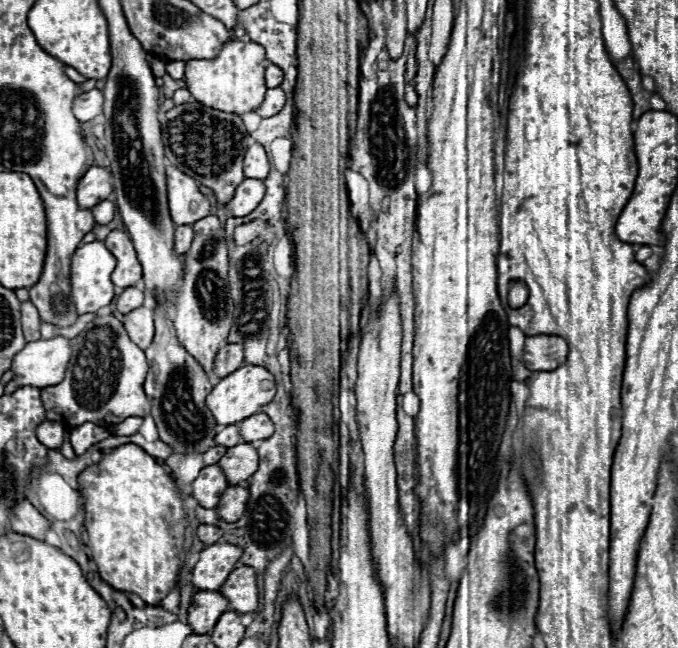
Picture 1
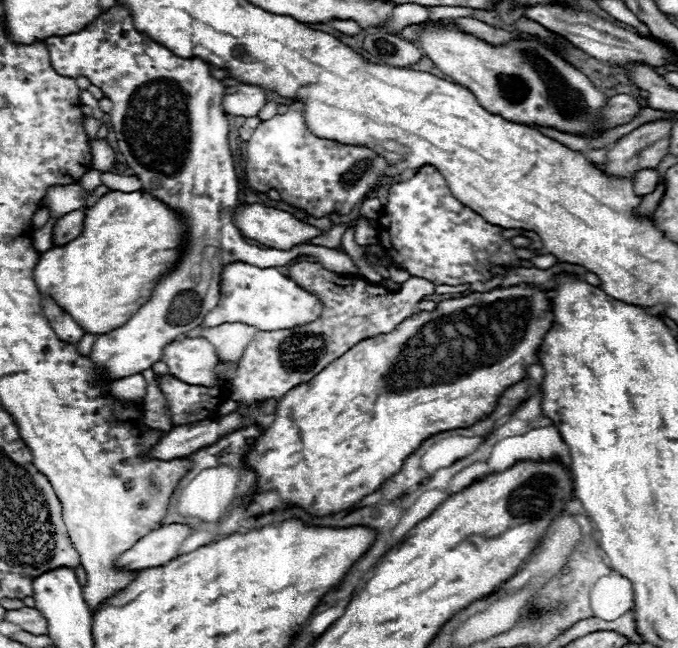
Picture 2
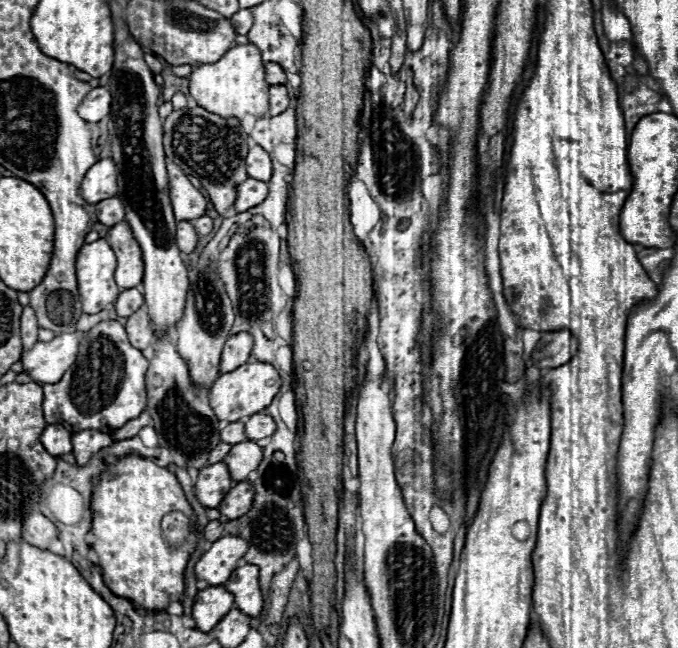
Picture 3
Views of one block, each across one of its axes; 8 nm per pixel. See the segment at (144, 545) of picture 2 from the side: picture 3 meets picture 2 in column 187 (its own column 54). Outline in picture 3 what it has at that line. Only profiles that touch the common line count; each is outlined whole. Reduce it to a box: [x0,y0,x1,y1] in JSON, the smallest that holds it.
[22,512,58,550]

